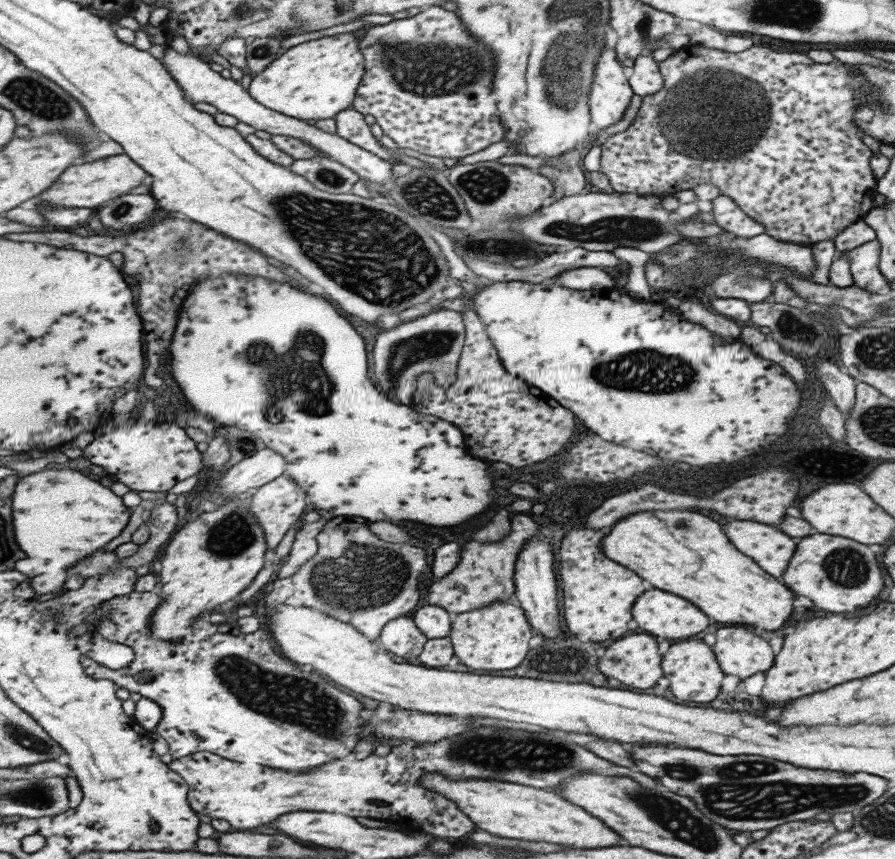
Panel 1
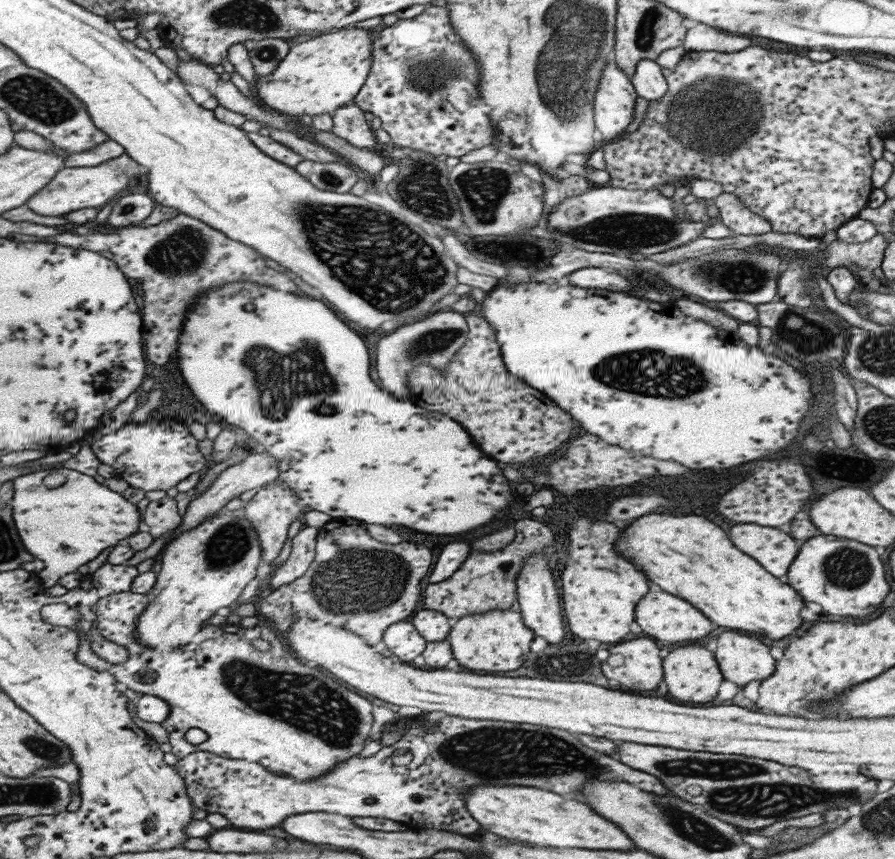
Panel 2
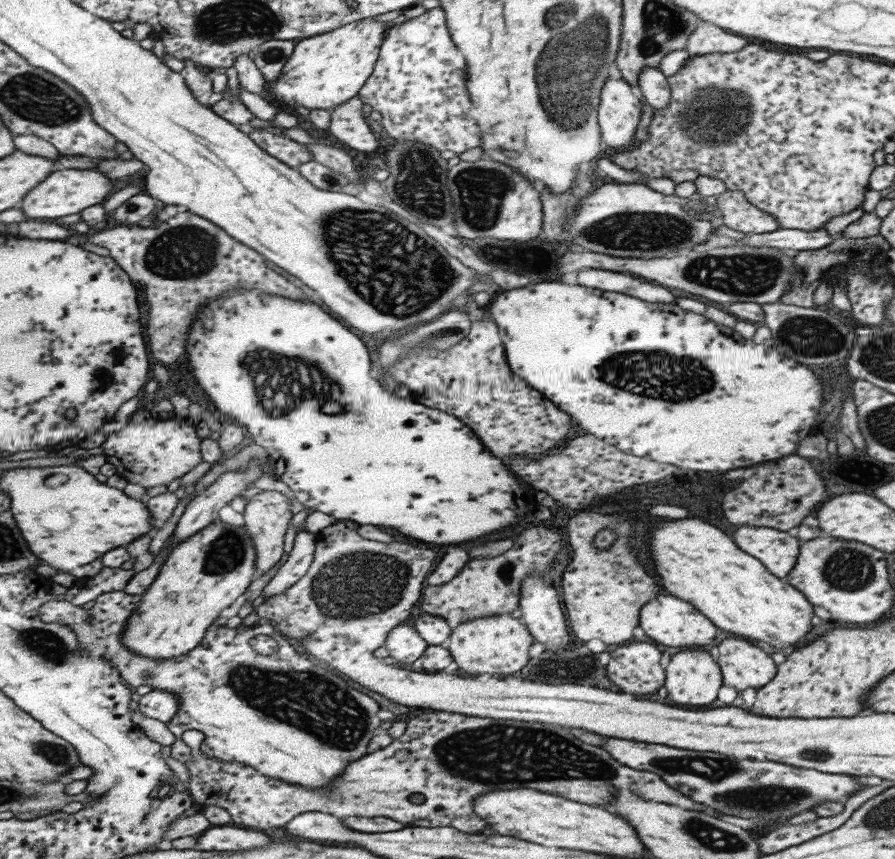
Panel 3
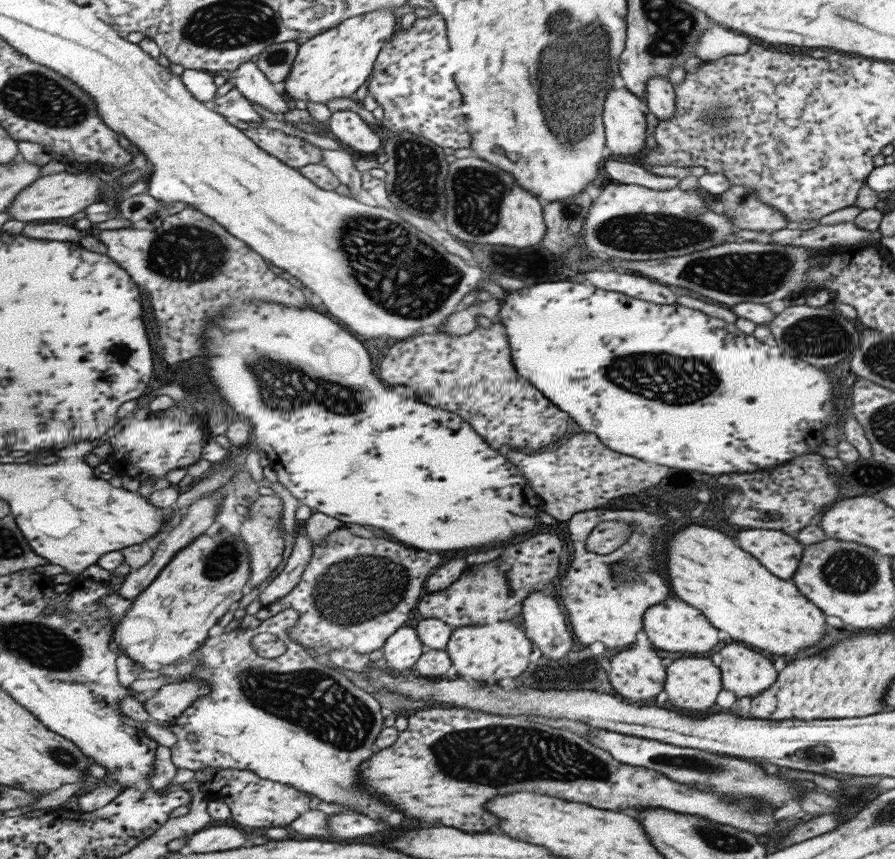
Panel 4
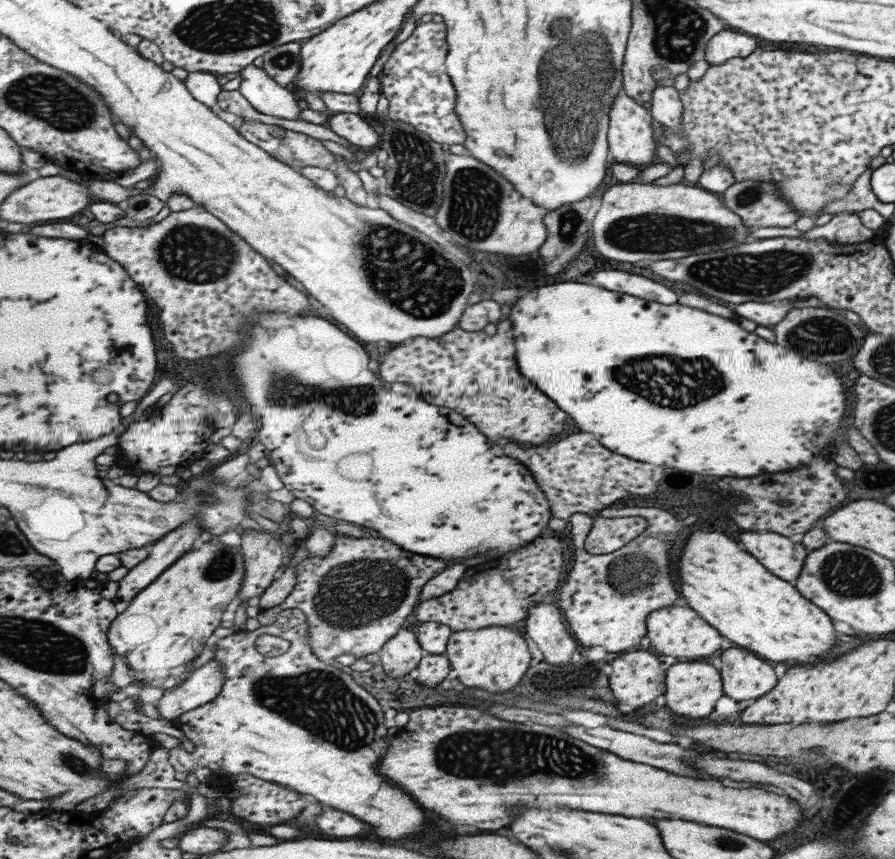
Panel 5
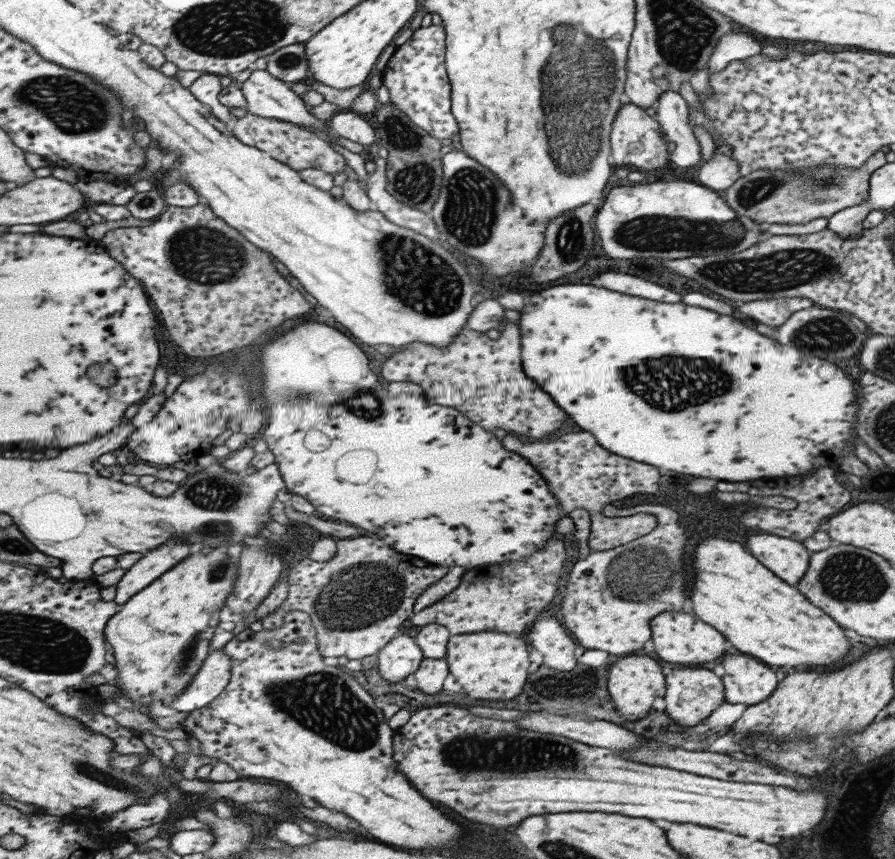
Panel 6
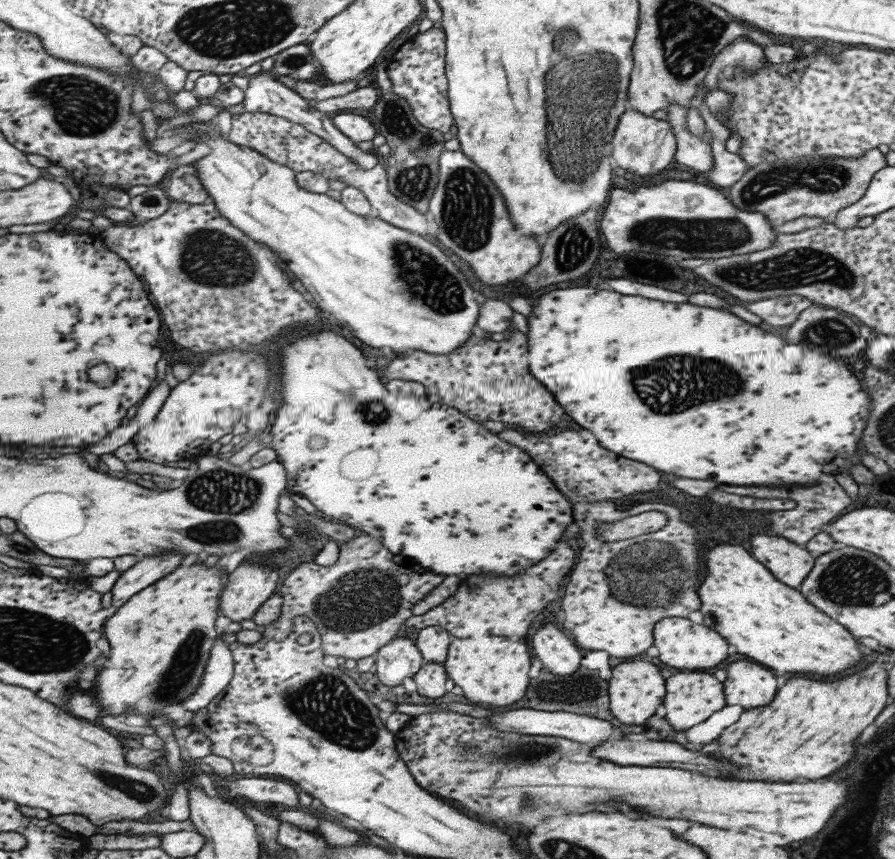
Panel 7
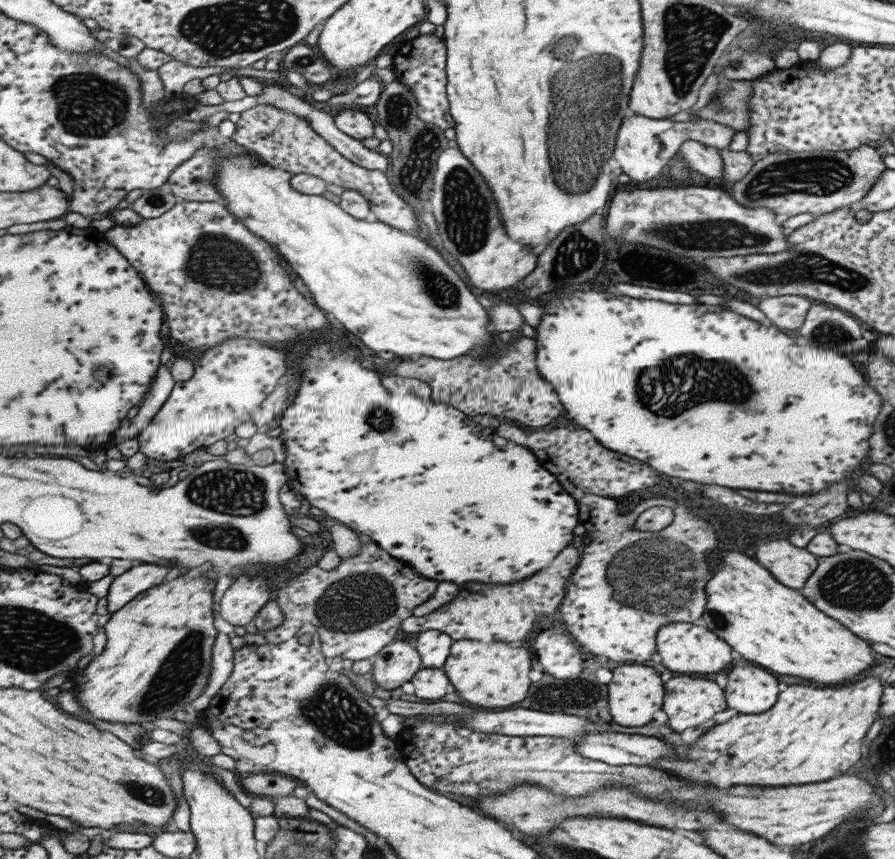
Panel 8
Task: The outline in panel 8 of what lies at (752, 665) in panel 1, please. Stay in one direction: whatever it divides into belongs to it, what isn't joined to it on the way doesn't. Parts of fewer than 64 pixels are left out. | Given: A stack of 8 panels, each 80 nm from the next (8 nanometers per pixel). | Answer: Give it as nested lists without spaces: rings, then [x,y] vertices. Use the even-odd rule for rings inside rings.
[[[735,666],[726,674],[725,702],[741,714],[767,712],[779,694],[778,680],[757,666]]]

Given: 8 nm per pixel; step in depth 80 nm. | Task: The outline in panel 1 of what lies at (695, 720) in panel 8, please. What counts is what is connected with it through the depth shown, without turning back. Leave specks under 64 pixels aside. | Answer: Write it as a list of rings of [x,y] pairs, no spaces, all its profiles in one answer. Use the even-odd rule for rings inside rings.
[[[689,638],[673,643],[661,657],[663,676],[669,680],[669,690],[679,700],[691,702],[711,702],[719,692],[723,671],[719,668],[712,648],[702,639]]]

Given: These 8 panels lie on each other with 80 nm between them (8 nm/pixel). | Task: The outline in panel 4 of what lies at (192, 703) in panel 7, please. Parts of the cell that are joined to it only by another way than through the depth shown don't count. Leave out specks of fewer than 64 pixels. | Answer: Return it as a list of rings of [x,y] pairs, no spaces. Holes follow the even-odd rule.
[[[198,678],[169,683],[159,687],[155,694],[146,700],[144,708],[155,721],[173,723],[189,704],[209,691],[210,686]]]

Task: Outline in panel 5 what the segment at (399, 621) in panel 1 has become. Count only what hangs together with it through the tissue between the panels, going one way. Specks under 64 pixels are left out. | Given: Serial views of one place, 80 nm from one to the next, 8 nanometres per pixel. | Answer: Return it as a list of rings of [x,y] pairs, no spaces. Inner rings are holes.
[[[399,629],[395,636],[386,640],[376,654],[379,656],[379,662],[383,672],[389,678],[397,678],[407,674],[425,654],[424,650],[417,644],[415,633]]]

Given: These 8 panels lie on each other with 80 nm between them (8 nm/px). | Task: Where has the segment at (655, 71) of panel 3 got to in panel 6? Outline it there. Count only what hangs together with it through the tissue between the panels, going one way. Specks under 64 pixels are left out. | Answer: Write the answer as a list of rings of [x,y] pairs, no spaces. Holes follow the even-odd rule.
[[[673,91],[662,92],[650,113],[663,129],[666,140],[674,145],[668,156],[670,164],[681,168],[701,166],[699,143],[688,125],[688,106],[684,98]]]

